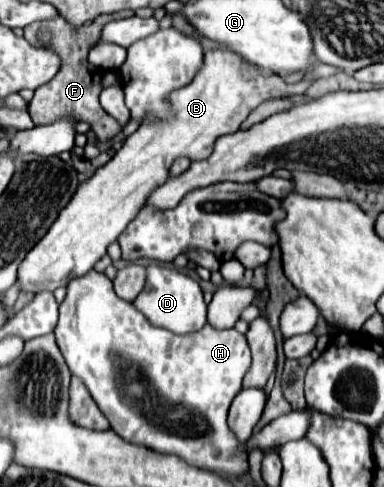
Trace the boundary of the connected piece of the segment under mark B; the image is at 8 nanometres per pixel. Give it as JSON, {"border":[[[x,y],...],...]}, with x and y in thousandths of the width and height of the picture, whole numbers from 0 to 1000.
{"border":[[[604,105],[536,109],[526,142],[505,166],[474,183],[458,183],[438,199],[453,240],[432,253],[370,253],[271,343],[250,347],[229,372],[203,380],[193,405],[156,433],[120,487],[104,491],[52,540],[52,598],[89,606],[109,598],[146,598],[151,589],[172,589],[177,577],[224,565],[250,536],[271,528],[281,503],[297,499],[328,462],[359,441],[385,409],[385,396],[427,380],[458,322],[490,322],[495,331],[536,326],[552,314],[563,285],[615,273],[646,232],[682,207],[750,191],[797,191],[807,175],[813,166],[750,175],[724,154],[688,158],[688,150]]]}

